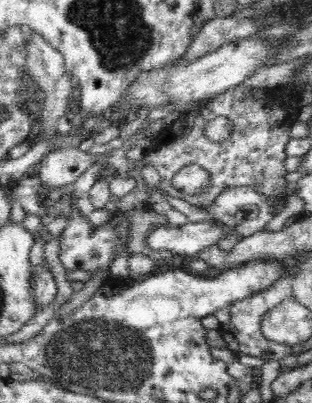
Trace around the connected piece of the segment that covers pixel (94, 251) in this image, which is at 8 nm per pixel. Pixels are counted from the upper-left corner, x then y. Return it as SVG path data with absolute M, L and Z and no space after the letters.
M101 164L92 165L75 183L71 185L72 189L72 214L67 218L68 222L60 236L60 244L58 247L58 258L67 271L81 270L90 273L92 276L102 271L111 272L113 261L121 256L122 252L131 258L134 253L128 252L128 242L130 241L130 222L133 214L157 214L153 210L151 204L145 203L141 208L134 208L131 211L118 212L115 211L114 217L101 224L93 225L89 216L81 214L77 207L78 201L85 194L89 194L92 186L97 181L97 174L102 170Z

